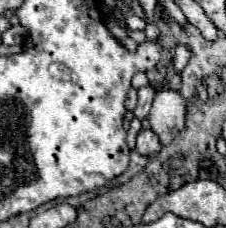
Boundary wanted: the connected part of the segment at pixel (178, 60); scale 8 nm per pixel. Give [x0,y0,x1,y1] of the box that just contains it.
[173,44,193,72]

